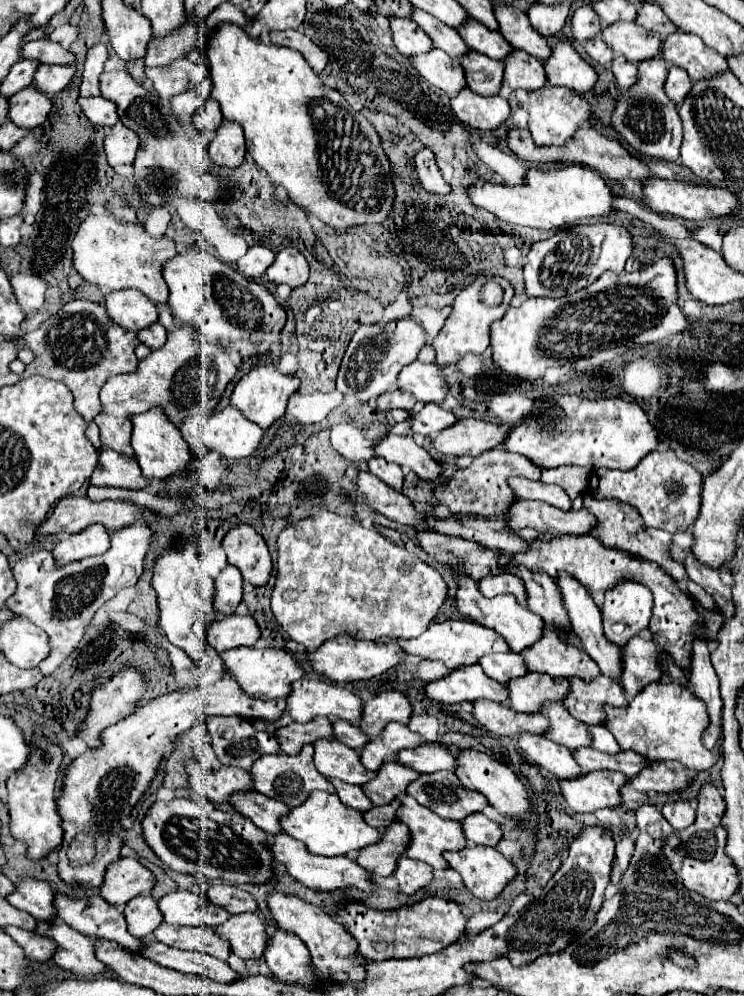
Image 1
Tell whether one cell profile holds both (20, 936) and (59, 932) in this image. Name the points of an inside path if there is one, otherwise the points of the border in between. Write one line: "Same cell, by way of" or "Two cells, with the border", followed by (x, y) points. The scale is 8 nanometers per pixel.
Two cells, with the border (34, 931), (40, 936), (54, 940), (56, 951), (53, 953), (53, 959)

